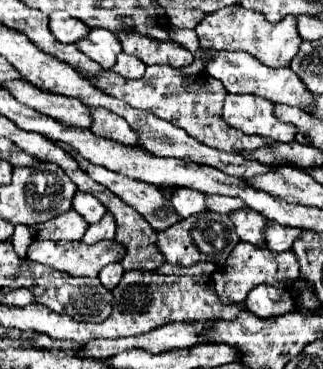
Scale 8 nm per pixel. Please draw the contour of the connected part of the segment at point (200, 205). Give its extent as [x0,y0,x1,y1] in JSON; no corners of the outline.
[172,188,206,218]

